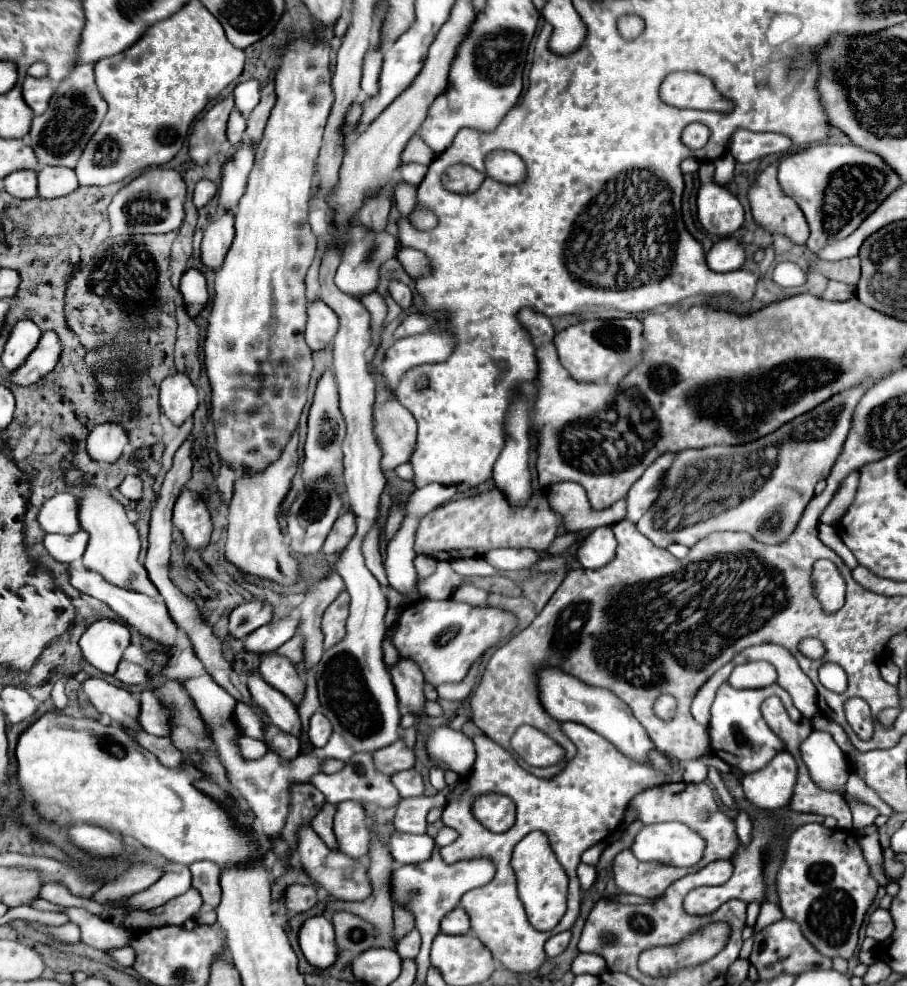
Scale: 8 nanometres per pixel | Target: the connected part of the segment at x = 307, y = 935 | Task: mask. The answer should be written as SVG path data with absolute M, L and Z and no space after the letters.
M324 915L304 921L298 931L298 943L308 963L318 969L328 969L336 961L338 949L334 943L334 929Z

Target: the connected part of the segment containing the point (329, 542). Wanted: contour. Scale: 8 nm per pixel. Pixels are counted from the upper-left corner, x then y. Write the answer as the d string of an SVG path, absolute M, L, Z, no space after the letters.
M342 513L342 515L336 519L336 523L334 523L334 527L332 527L332 531L330 531L330 535L326 537L326 543L324 543L322 551L324 551L324 553L344 551L346 545L352 541L354 531L356 531L354 515L352 515L352 513Z

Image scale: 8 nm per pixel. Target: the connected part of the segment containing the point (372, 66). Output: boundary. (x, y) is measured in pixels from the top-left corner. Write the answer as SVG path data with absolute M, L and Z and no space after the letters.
M372 45L366 52L360 83L362 93L360 93L358 103L362 103L362 101L365 101L368 97L373 97L378 93L382 57L384 57L384 49L376 49L376 45Z

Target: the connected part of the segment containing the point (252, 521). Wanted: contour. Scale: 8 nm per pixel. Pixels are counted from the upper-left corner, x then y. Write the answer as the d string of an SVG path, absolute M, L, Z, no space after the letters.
M298 431L294 433L282 457L276 463L272 463L262 473L250 473L250 477L240 477L234 483L234 495L228 507L226 559L234 567L246 571L248 575L274 581L278 585L296 585L298 581L302 581L298 559L292 557L288 545L284 543L284 535L278 521L282 501L290 491L292 477L298 465L296 447L298 447Z

